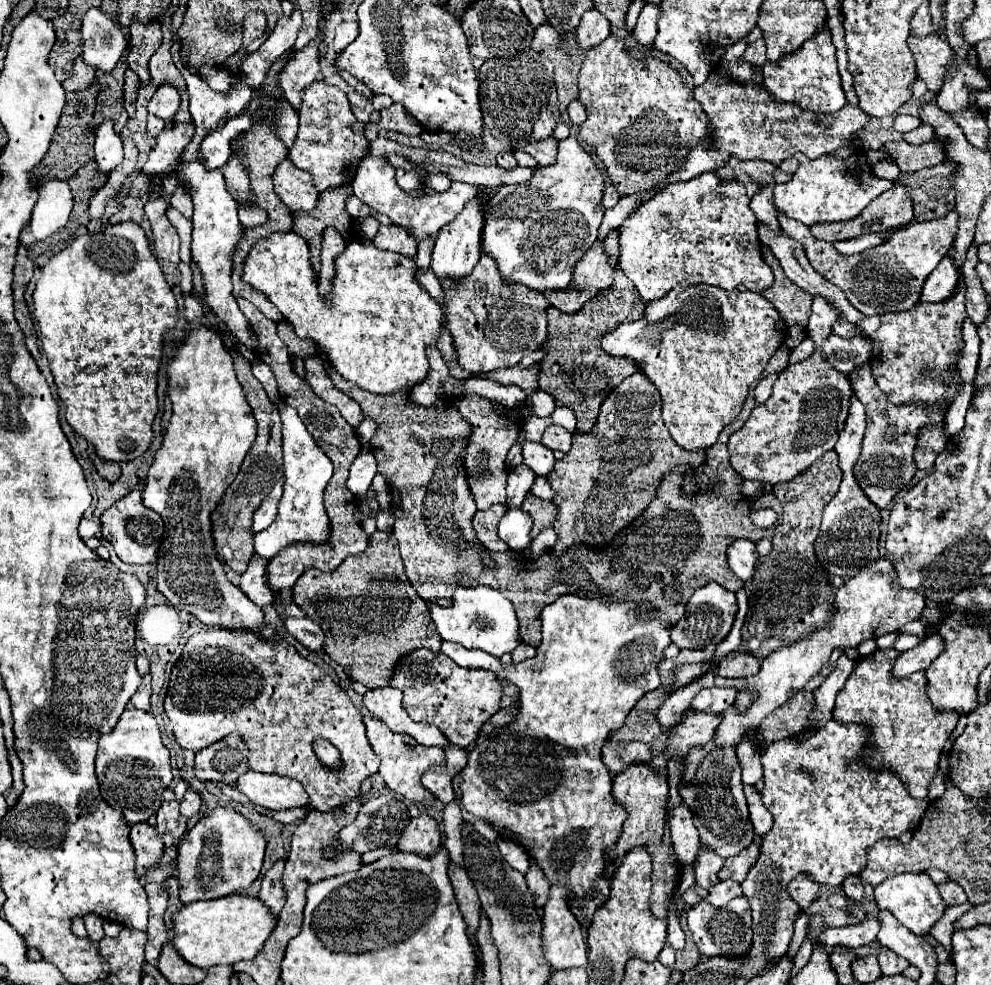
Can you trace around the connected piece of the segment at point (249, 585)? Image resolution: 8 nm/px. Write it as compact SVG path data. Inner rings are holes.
M252 555L252 563L248 565L248 571L240 577L238 587L258 605L268 607L274 603L274 591L268 587L264 575L266 575L266 559L260 555Z

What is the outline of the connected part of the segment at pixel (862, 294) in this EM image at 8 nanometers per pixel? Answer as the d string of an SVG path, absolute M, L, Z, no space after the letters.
M950 211L950 215L944 215L940 219L932 219L924 223L908 223L878 247L846 257L846 255L840 255L832 243L816 241L804 223L796 223L786 215L778 215L778 221L780 221L780 227L790 237L794 237L804 245L806 257L812 263L812 267L826 281L838 285L848 297L848 301L864 315L884 315L890 311L910 309L918 301L922 283L926 281L930 271L936 269L936 265L952 249L954 237L958 231L958 215Z

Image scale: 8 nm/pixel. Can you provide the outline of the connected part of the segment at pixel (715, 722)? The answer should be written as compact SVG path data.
M688 709L682 721L670 729L666 737L660 737L650 743L652 751L670 751L670 755L678 755L680 761L686 757L688 749L700 747L708 743L720 725L720 713L704 713L696 709Z

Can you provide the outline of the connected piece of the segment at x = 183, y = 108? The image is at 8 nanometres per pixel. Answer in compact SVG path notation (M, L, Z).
M184 89L182 93L182 105L180 105L180 109L178 109L178 113L172 117L172 121L174 123L192 123L192 117L190 117L190 111L188 111L188 91Z

